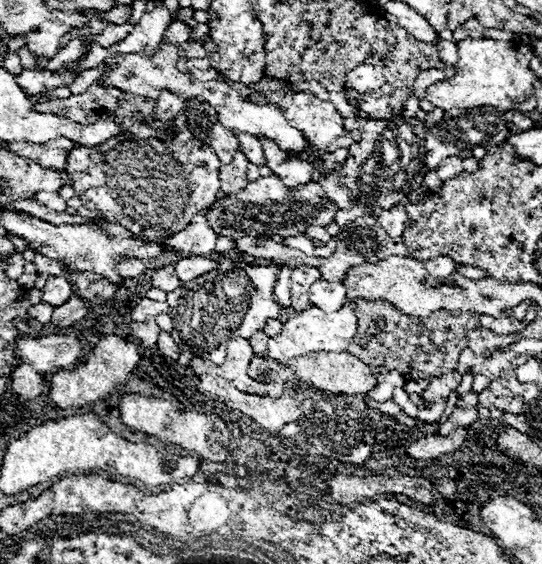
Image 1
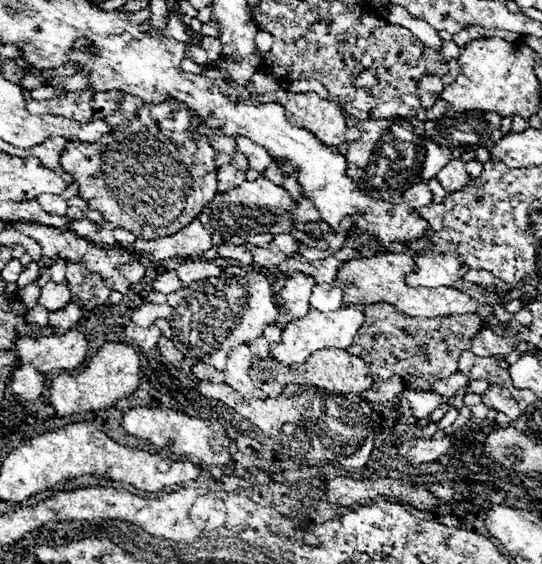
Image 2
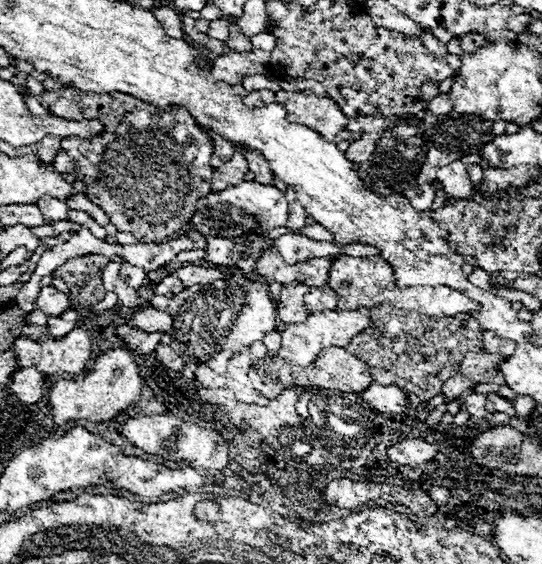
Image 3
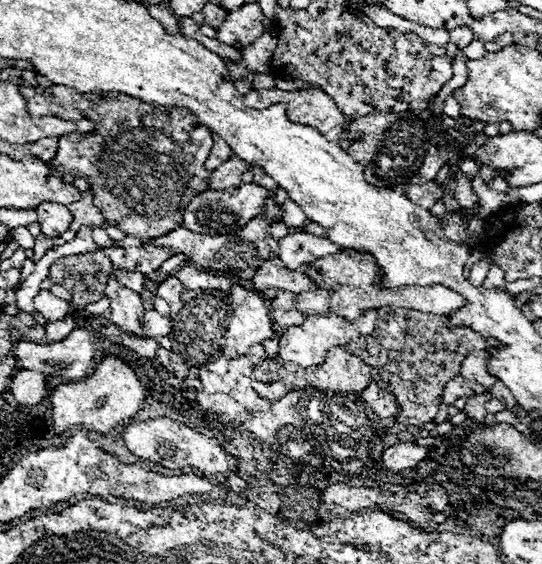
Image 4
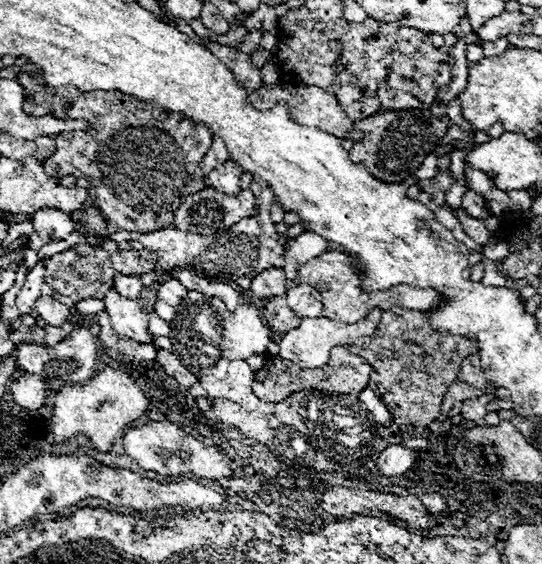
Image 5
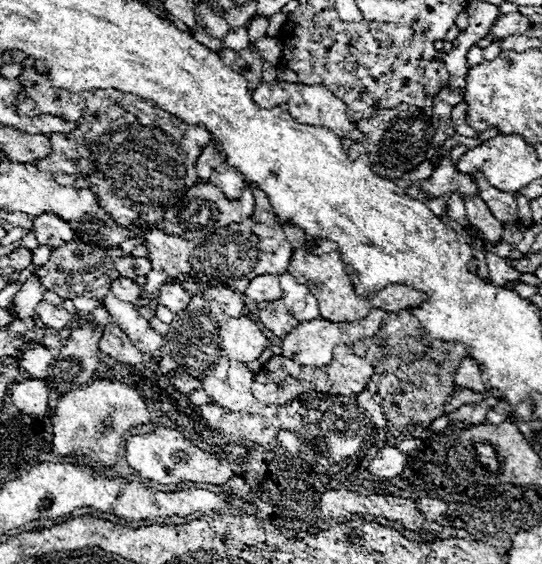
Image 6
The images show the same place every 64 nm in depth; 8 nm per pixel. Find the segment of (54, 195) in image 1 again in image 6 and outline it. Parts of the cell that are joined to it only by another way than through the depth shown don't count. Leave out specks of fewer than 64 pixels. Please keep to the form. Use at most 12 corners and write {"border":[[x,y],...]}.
{"border":[[54,214],[34,220],[38,244],[64,246],[74,240],[74,230]]}

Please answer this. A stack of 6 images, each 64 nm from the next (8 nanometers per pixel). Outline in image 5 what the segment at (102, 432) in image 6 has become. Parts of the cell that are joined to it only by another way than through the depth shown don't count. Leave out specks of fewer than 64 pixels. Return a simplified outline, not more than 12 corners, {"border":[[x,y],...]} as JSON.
{"border":[[104,366],[54,396],[56,444],[108,452],[146,414],[136,380]]}

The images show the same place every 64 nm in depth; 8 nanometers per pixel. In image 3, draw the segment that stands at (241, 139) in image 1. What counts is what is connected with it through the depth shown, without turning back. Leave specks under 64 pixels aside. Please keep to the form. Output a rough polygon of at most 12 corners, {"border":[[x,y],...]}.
{"border":[[238,150],[246,156],[248,170],[256,182],[272,184],[268,160],[260,152]]}

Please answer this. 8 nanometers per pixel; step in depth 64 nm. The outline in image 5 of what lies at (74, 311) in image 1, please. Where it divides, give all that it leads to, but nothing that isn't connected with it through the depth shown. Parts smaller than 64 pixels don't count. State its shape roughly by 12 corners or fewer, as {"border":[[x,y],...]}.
{"border":[[72,324],[44,326],[46,346],[62,342],[70,332]]}

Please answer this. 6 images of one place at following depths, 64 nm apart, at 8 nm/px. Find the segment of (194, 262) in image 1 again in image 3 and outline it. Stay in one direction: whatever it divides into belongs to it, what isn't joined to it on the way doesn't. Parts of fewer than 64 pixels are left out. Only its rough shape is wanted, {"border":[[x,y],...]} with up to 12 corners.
{"border":[[186,264],[176,270],[182,284],[210,284],[224,278],[216,266]]}

